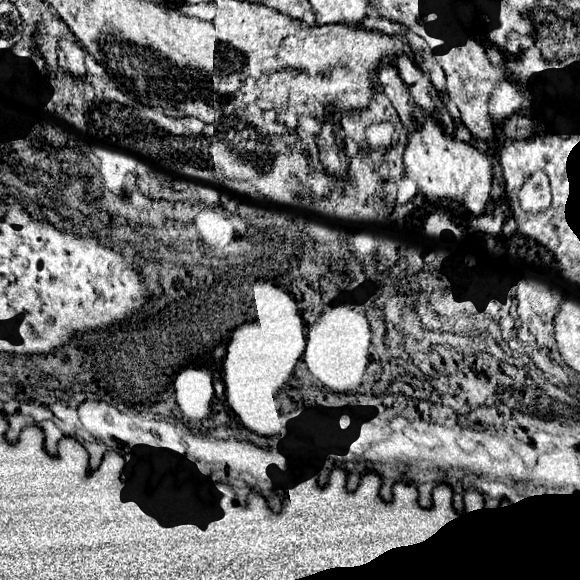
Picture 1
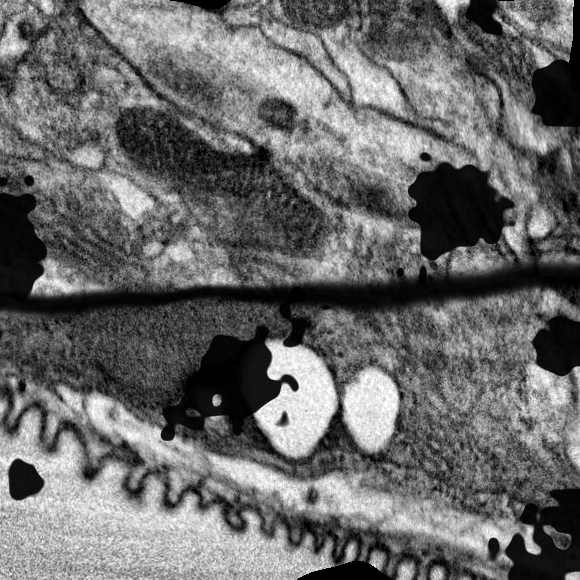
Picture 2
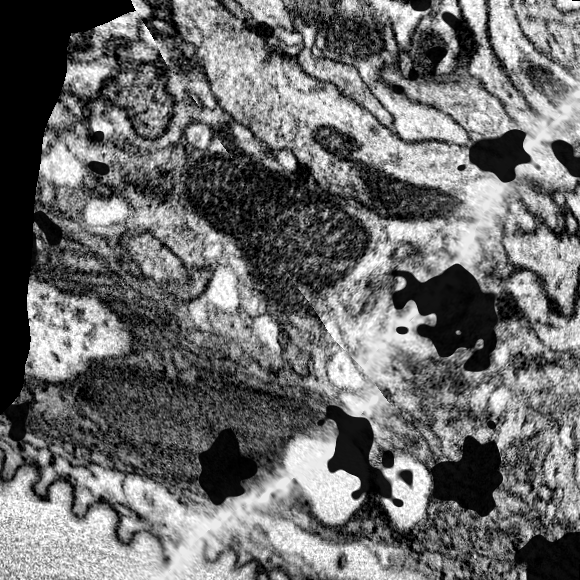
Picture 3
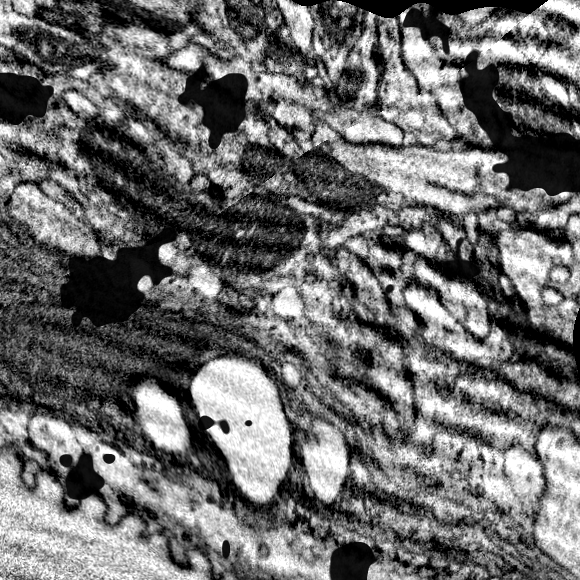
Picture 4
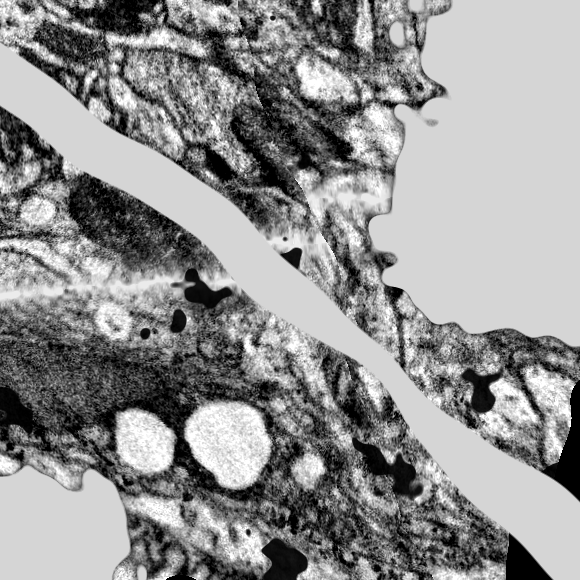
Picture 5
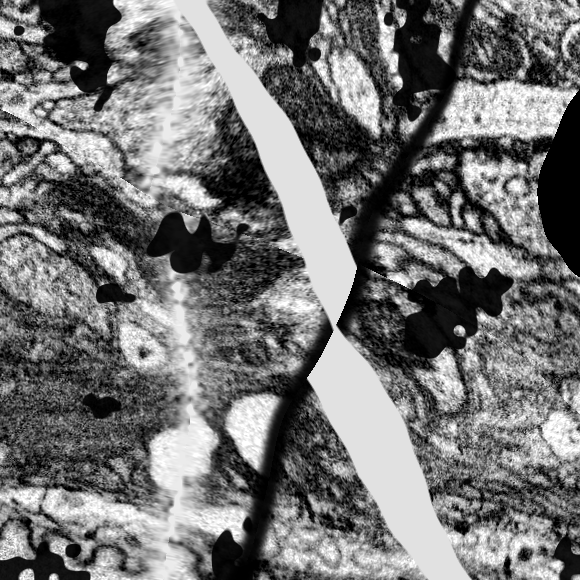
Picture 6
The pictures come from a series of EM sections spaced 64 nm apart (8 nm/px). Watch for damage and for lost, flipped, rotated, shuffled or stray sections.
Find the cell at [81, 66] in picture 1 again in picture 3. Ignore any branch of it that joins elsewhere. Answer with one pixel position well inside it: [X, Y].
[198, 134]

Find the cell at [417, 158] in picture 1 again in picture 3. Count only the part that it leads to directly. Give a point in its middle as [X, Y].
[557, 260]

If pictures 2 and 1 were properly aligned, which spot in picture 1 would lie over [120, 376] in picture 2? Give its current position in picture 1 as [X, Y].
[113, 385]

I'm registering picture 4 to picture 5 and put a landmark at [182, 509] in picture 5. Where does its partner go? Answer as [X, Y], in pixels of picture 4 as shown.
[209, 514]

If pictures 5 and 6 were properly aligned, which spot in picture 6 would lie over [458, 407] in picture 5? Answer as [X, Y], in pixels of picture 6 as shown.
[510, 429]

